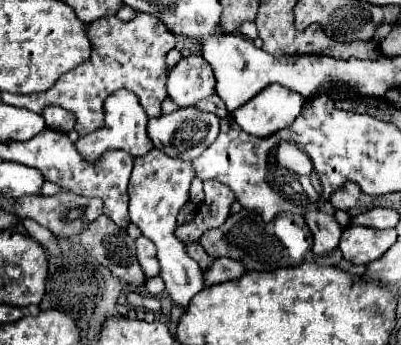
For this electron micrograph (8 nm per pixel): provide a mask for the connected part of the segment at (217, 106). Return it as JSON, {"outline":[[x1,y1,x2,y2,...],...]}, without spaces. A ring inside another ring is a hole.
{"outline":[[210,95,210,97,202,99,202,101,198,101,196,107,202,109,202,111,210,111,210,113,214,113,218,117,228,117,228,111,226,111,222,99,218,99,218,95]]}

